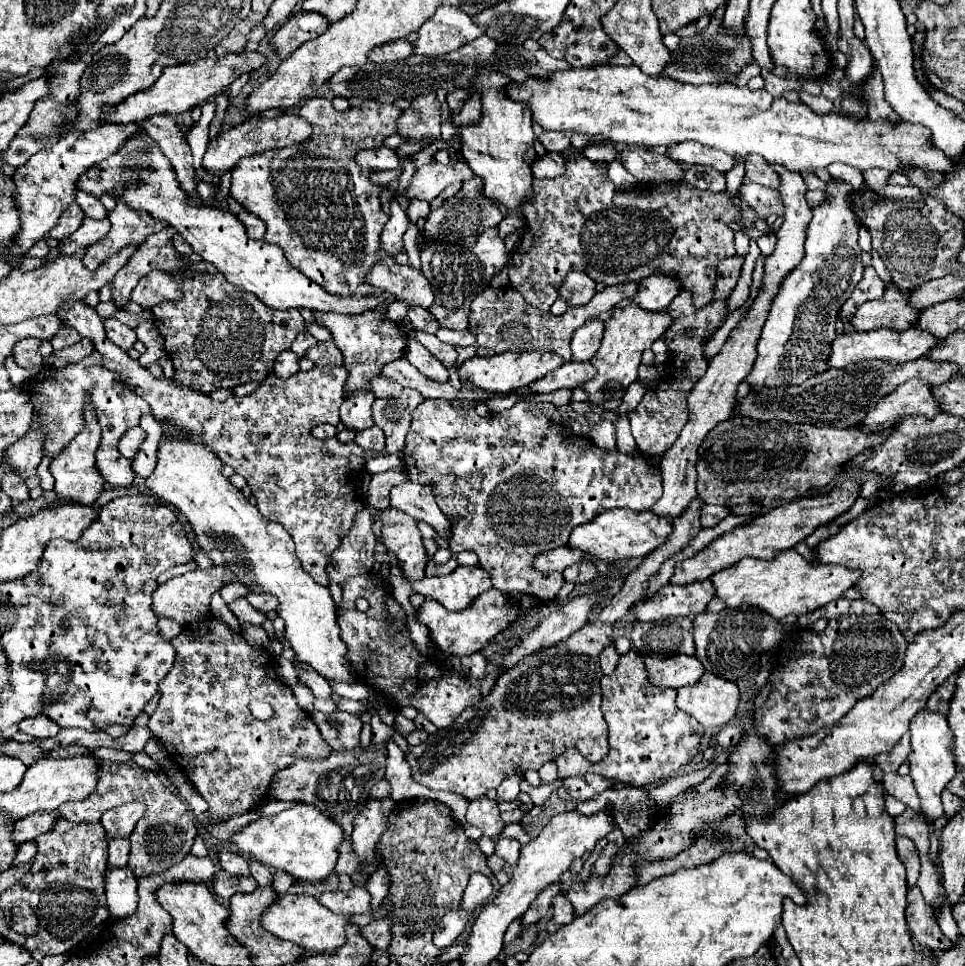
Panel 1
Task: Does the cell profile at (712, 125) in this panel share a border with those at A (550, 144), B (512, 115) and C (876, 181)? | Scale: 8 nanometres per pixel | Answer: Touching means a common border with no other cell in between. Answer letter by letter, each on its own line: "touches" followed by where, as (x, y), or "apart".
A: touches (559, 131)
B: touches (517, 102)
C: touches (878, 167)

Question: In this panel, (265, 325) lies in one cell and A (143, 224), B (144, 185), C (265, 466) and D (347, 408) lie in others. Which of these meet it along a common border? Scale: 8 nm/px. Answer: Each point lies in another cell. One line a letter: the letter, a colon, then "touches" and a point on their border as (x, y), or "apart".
A: apart
B: touches (254, 295)
C: touches (189, 386)
D: apart

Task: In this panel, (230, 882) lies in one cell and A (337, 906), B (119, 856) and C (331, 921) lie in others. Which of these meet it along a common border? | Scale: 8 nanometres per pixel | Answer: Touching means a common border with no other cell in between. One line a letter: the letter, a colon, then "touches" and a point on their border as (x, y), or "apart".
A: apart
B: apart
C: apart

